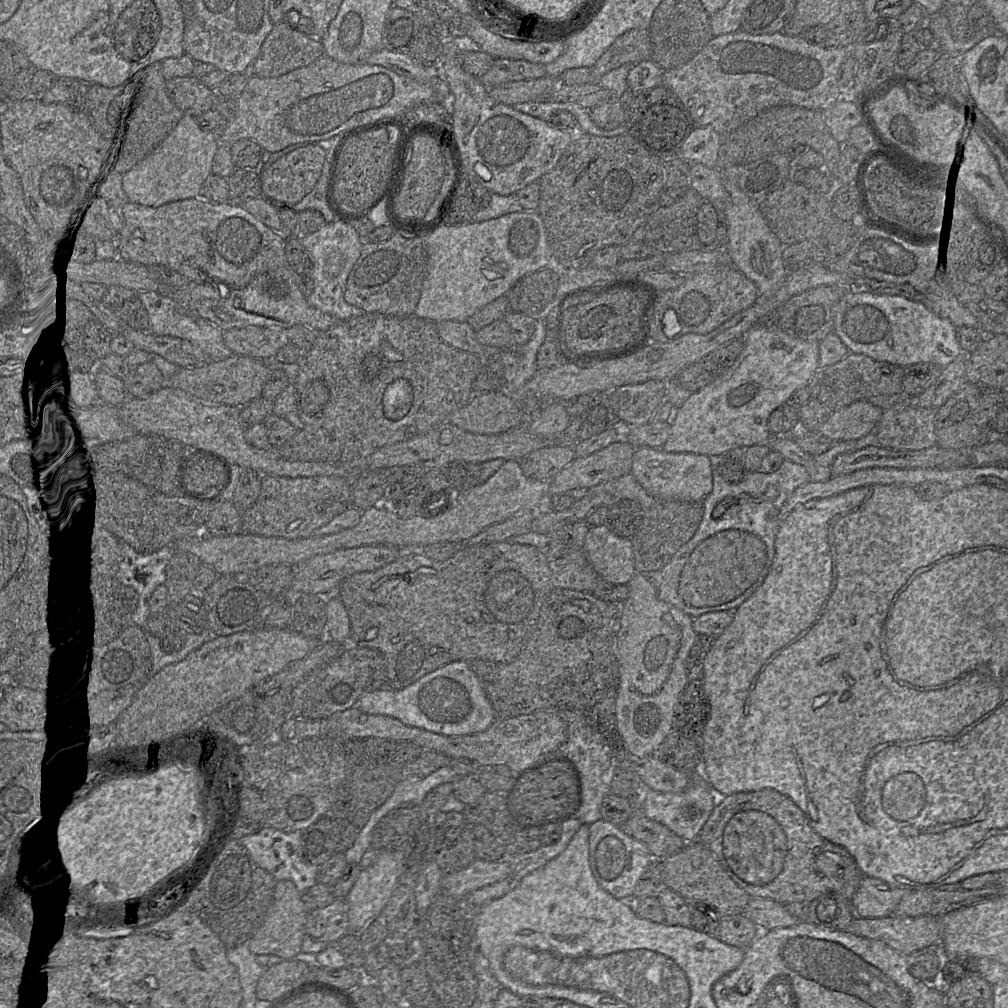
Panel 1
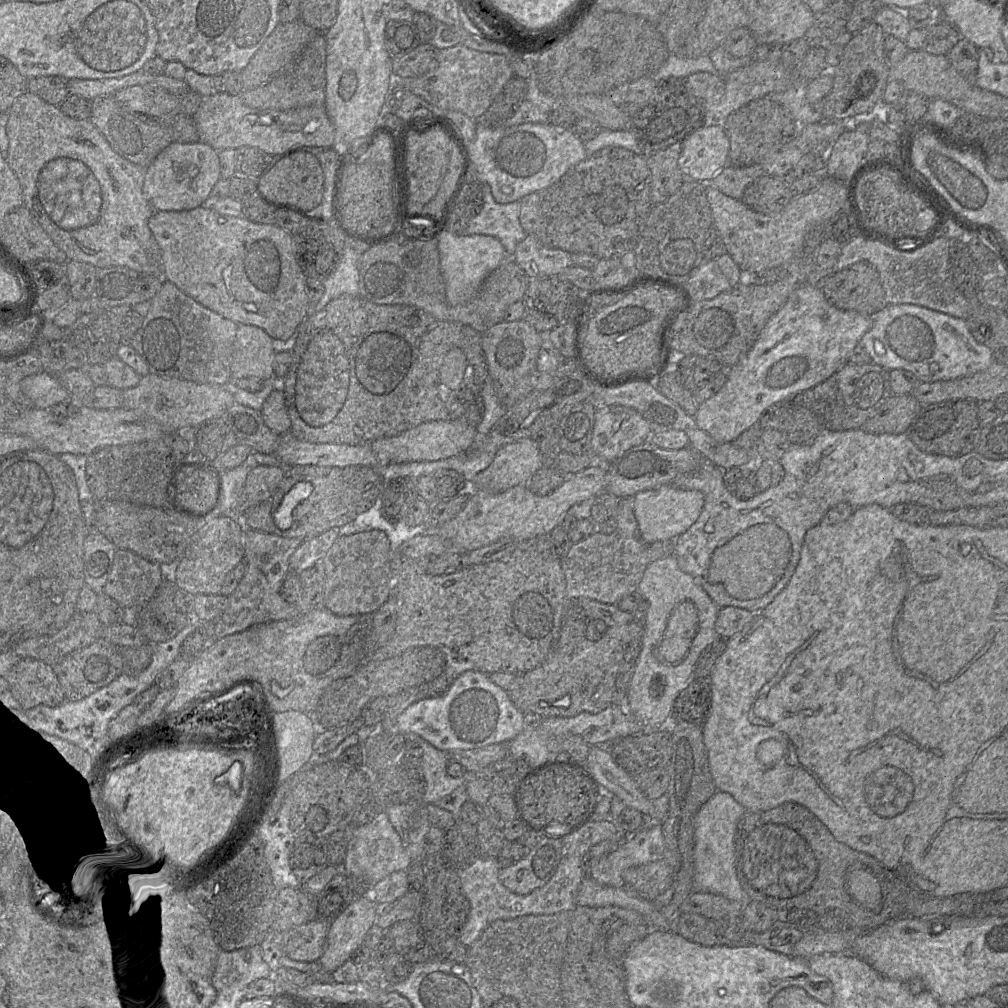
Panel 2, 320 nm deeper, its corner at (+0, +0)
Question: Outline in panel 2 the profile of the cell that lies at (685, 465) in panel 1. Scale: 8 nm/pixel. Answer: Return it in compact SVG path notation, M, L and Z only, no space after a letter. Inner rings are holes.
M666 484L641 491L632 498L632 501L640 537L644 543L651 544L676 539L686 532L699 518L705 499L703 493L698 490L685 490Z

